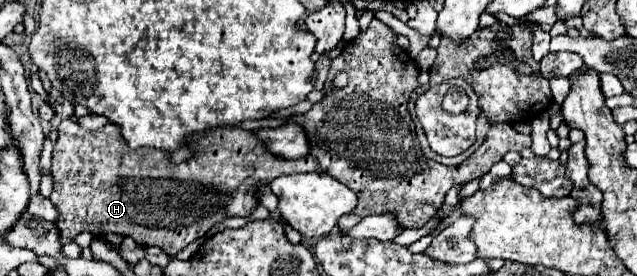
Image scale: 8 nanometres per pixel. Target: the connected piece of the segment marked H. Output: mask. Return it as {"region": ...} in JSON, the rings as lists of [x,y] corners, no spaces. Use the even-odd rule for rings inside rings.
{"region":[[[61,120],[59,124],[59,138],[53,148],[53,192],[49,200],[57,208],[57,228],[65,242],[73,240],[81,232],[91,232],[93,236],[107,236],[107,234],[121,234],[133,238],[139,246],[157,246],[165,250],[169,256],[181,252],[189,242],[199,240],[207,234],[207,230],[225,218],[243,216],[249,218],[255,208],[259,206],[259,186],[269,186],[271,180],[283,174],[293,172],[317,172],[323,174],[321,166],[317,166],[317,158],[307,154],[299,160],[277,158],[269,154],[263,142],[251,132],[243,128],[221,128],[211,130],[211,134],[201,134],[193,140],[195,156],[181,164],[171,164],[169,158],[161,150],[141,148],[131,150],[127,142],[121,138],[119,126],[107,124],[95,132],[81,128],[73,120]],[[247,156],[253,156],[249,164]]]}

